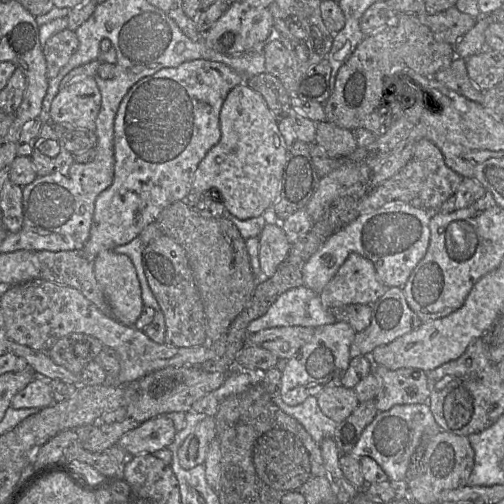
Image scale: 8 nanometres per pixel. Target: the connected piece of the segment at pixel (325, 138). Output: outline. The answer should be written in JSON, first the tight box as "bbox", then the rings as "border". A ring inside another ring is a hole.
{"bbox":[315,120,358,158],"border":[[[327,120],[315,123],[315,142],[330,158],[349,156],[358,148],[352,130],[341,128]]]}

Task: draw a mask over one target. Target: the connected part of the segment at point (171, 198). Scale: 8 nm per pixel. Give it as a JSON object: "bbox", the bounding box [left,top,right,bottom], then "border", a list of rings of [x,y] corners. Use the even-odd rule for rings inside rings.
{"bbox":[82,59,246,260],"border":[[[196,59],[184,62],[174,68],[163,68],[157,71],[155,74],[139,80],[130,88],[130,90],[122,99],[115,116],[113,182],[107,189],[102,191],[95,200],[94,214],[89,238],[82,248],[82,251],[87,259],[94,260],[97,254],[103,250],[113,250],[116,246],[129,243],[134,238],[138,237],[145,227],[151,223],[155,223],[156,219],[165,208],[174,202],[186,200],[190,197],[192,194],[192,182],[194,174],[199,163],[206,156],[208,151],[220,141],[220,111],[222,105],[229,92],[237,85],[245,82],[246,77],[231,69],[224,63],[206,59]]]}

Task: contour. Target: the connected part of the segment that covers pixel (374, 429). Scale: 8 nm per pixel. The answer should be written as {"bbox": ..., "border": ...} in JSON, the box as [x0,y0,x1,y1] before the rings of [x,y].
{"bbox":[349,404,441,496],"border":[[[427,404],[395,405],[388,411],[377,413],[363,430],[349,455],[374,459],[388,476],[390,483],[398,486],[398,496],[409,496],[405,478],[411,457],[420,444],[426,445],[431,437],[441,431]]]}

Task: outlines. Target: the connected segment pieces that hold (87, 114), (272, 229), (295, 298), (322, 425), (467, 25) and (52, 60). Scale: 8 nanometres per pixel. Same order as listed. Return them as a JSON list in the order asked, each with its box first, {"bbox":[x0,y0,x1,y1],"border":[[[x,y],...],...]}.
[{"bbox":[50,77,101,132],"border":[[[84,77],[59,90],[51,105],[50,123],[95,132],[100,107],[101,93],[94,77]]]},{"bbox":[259,223,292,278],"border":[[[266,223],[259,236],[259,244],[260,268],[269,278],[287,258],[292,244],[287,239],[281,223]]]},{"bbox":[247,285,336,333],"border":[[[302,285],[280,295],[266,314],[248,325],[247,333],[288,326],[318,328],[336,321],[331,310],[322,305],[319,295]]]},{"bbox":[272,395,338,444],"border":[[[280,395],[272,400],[283,412],[295,418],[317,444],[326,438],[334,438],[338,423],[323,414],[315,396],[309,396],[297,406],[287,405]]]},{"bbox":[422,7,477,46],"border":[[[451,7],[437,14],[425,13],[422,18],[438,40],[453,46],[456,45],[477,22],[477,18],[462,13],[456,7]]]},{"bbox":[42,28,79,78],"border":[[[68,28],[56,33],[42,46],[47,64],[47,77],[55,78],[76,52],[79,45],[75,31]]]}]

